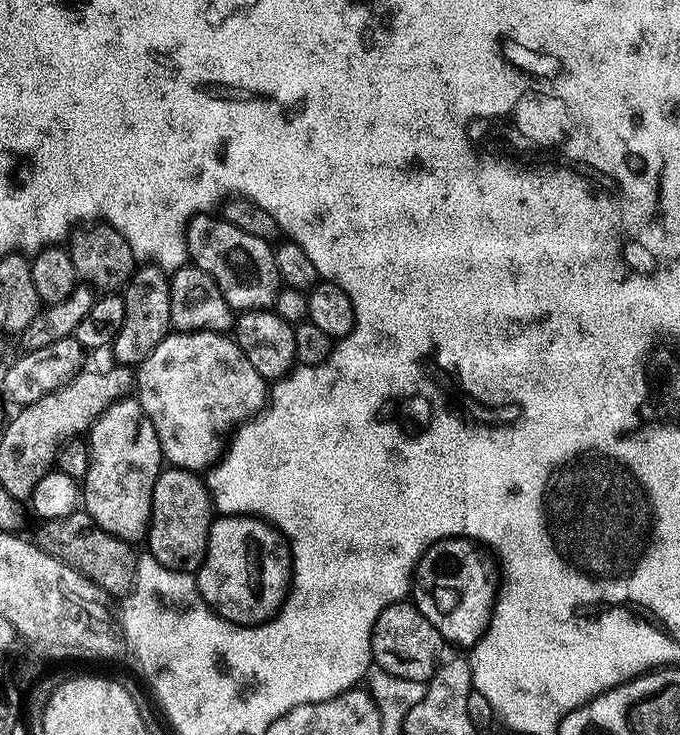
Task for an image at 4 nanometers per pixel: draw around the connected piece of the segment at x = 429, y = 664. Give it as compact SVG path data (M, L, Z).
M403 599L397 604L386 606L378 614L372 631L372 662L379 671L394 674L398 678L410 678L410 682L427 682L431 680L441 663L440 647L445 647L444 637L434 630L430 618L416 609L415 604Z

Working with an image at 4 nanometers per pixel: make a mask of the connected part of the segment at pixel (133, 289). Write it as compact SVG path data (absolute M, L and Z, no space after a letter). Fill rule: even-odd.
M144 262L133 272L132 277L122 289L126 318L122 321L122 330L118 330L118 338L114 338L110 349L117 365L123 367L138 366L153 352L158 342L166 338L172 328L170 318L170 286L169 273L156 262Z

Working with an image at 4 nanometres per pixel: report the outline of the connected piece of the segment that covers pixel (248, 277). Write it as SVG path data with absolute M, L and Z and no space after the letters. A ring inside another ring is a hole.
M208 214L195 216L188 223L186 242L188 243L188 254L191 263L197 268L206 270L214 278L218 290L226 298L226 302L234 310L247 310L250 308L271 309L276 303L276 296L282 287L278 266L274 262L274 248L271 243L262 238L254 238L254 234L246 234L246 230L238 230L238 226L227 224L222 218L216 218L212 224L213 217Z

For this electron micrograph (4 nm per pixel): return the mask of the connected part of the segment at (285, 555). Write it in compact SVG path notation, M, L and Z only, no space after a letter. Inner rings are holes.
M221 515L213 519L206 542L206 558L194 575L202 598L216 615L229 620L231 624L263 626L279 612L284 597L288 595L292 579L292 557L287 543L271 525L254 516Z

